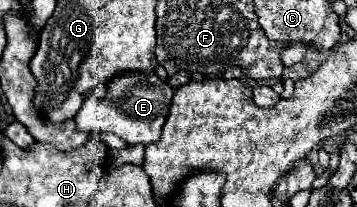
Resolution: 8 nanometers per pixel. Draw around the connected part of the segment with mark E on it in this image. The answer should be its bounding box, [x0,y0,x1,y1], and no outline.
[76,71,174,145]

